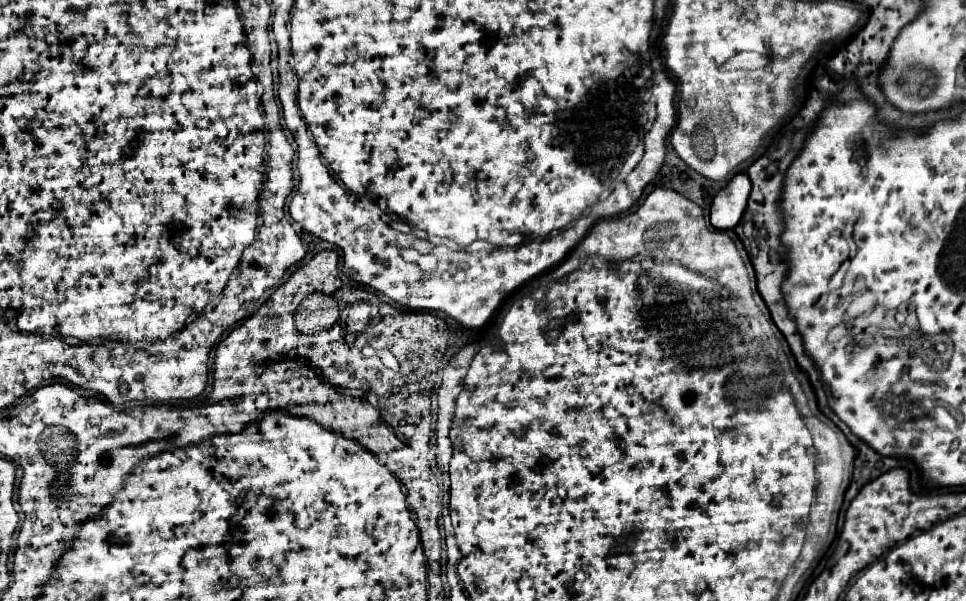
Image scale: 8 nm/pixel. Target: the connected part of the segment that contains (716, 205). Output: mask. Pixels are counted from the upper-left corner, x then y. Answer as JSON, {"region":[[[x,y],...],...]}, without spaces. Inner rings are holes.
{"region":[[[737,174],[715,198],[711,206],[711,224],[717,230],[731,230],[741,222],[751,194],[751,180],[747,174]]]}

